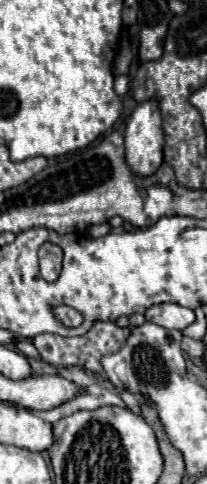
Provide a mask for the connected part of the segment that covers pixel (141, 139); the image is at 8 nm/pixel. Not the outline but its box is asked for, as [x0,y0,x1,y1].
[124,101,164,177]

